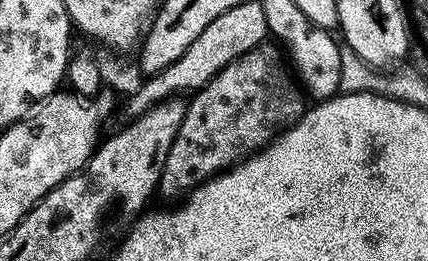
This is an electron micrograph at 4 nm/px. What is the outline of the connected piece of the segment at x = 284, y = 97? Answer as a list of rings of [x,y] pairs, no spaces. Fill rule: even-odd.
[[[269,42],[260,44],[247,54],[235,58],[235,62],[223,66],[219,74],[215,74],[202,88],[192,93],[193,101],[191,99],[188,101],[185,117],[177,128],[175,142],[171,142],[171,150],[163,166],[159,185],[160,195],[184,197],[204,180],[209,180],[217,173],[224,172],[226,168],[240,164],[245,157],[252,156],[254,152],[260,152],[268,144],[273,143],[286,128],[293,127],[305,115],[306,97],[298,81],[293,76],[289,77],[290,69],[285,69],[285,64],[281,61],[282,49],[277,46],[272,48],[271,44]]]

